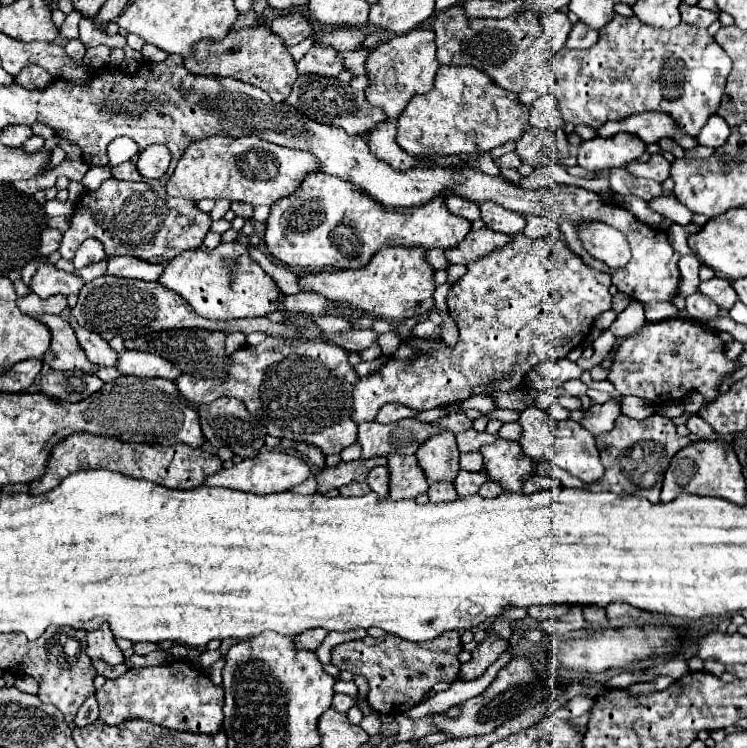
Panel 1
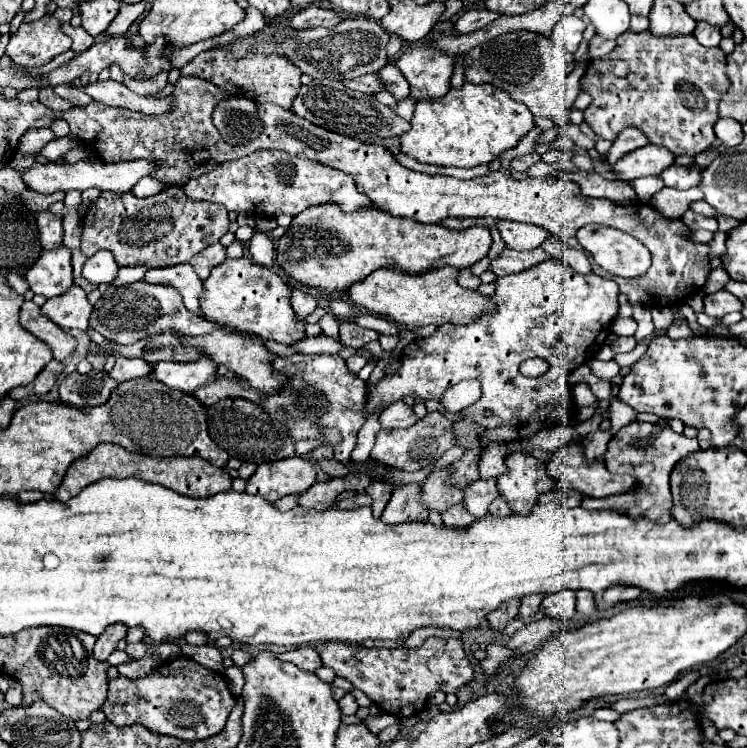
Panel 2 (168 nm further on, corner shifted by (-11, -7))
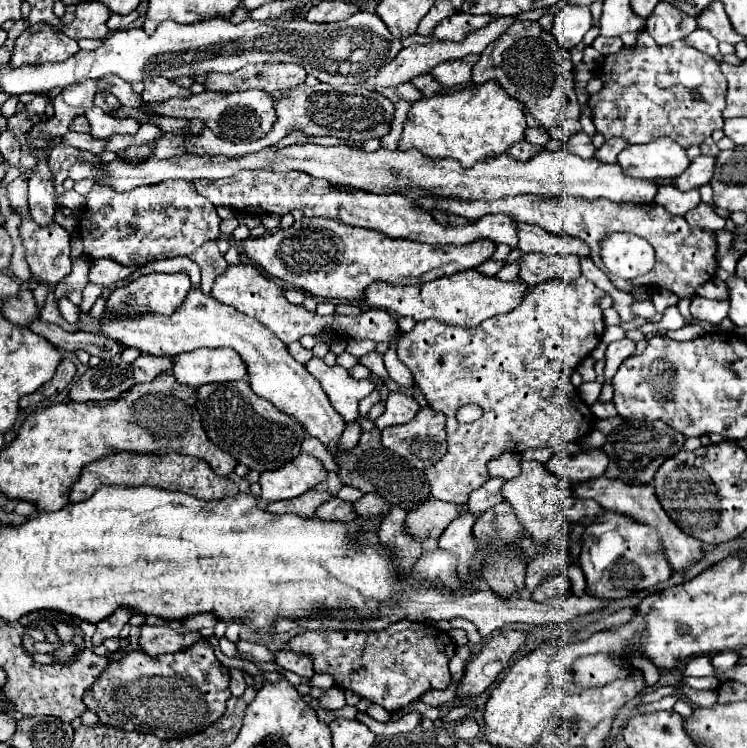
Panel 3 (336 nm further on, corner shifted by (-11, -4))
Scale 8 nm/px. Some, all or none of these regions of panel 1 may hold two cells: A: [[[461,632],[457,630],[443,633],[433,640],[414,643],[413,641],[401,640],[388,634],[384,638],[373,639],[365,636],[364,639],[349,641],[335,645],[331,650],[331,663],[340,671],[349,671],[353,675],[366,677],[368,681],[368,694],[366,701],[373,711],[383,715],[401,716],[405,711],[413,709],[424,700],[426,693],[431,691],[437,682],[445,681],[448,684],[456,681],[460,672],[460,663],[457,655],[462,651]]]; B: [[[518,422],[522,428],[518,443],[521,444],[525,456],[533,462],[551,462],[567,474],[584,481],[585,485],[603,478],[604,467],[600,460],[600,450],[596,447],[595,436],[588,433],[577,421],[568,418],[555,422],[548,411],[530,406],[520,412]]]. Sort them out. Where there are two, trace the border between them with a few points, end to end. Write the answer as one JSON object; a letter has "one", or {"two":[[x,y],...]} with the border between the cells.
{"A":"one","B":"one"}

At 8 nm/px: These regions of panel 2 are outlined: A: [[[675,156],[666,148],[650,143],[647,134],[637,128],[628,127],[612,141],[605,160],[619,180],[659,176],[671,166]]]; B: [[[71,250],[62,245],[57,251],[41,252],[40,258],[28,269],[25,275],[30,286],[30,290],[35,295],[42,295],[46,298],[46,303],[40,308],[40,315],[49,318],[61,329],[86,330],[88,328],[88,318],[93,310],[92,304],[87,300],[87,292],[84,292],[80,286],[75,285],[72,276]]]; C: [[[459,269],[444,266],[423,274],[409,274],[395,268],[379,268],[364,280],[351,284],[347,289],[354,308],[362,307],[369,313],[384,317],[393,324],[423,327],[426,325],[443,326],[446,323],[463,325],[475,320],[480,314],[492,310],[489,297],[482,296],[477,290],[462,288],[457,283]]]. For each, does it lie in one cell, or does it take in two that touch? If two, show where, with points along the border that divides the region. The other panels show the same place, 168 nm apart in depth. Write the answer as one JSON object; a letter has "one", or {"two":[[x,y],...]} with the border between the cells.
{"A":{"two":[[649,143],[623,153],[610,164]]},"B":{"two":[[74,284],[62,294],[46,299]]},"C":"one"}

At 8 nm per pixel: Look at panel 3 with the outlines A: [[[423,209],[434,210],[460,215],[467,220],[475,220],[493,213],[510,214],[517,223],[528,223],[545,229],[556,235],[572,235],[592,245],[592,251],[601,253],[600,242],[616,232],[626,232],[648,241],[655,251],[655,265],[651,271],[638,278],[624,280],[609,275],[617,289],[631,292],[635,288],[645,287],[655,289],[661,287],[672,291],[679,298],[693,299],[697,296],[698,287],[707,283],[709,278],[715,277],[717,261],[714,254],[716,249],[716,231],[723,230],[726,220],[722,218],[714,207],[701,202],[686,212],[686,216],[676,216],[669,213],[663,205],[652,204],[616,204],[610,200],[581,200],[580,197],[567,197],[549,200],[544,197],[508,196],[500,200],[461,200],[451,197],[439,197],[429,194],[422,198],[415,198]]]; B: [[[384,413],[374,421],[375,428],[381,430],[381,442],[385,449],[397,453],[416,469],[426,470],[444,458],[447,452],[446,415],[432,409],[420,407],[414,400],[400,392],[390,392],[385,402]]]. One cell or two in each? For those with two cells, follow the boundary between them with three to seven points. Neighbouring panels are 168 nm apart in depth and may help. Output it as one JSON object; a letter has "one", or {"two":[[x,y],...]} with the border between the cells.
{"A":{"two":[[685,216],[685,220],[690,225],[710,228],[715,231]]},"B":{"two":[[421,407],[407,422],[392,424],[381,430]]}}

